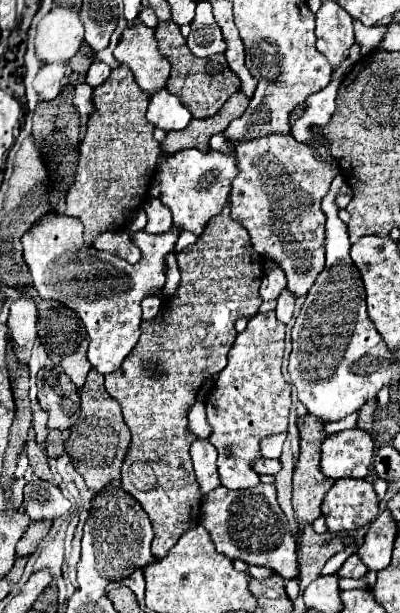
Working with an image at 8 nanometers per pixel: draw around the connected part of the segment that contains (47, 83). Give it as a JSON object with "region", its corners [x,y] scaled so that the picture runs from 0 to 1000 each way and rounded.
{"region":[[[120,103],[100,109],[100,116],[85,126],[85,145],[95,148],[100,162],[125,165],[150,152],[160,116],[165,116],[165,103]]]}

